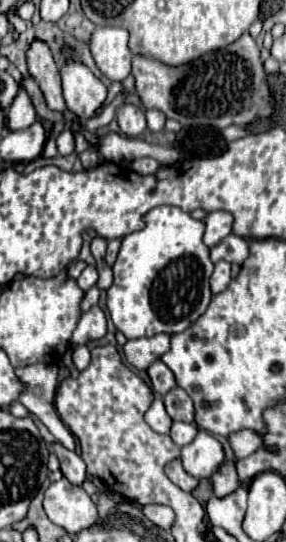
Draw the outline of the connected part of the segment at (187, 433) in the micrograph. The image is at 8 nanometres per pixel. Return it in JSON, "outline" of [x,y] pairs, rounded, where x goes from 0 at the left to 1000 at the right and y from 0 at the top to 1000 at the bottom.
{"outline":[[[608,779],[594,793],[594,808],[608,812],[615,823],[650,823],[664,819],[692,801],[685,782],[650,782],[650,779]]]}

